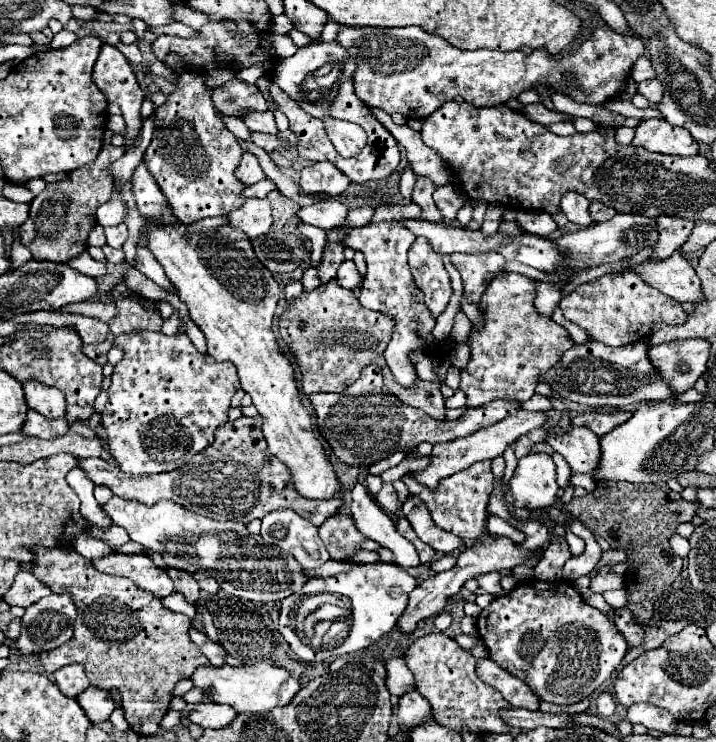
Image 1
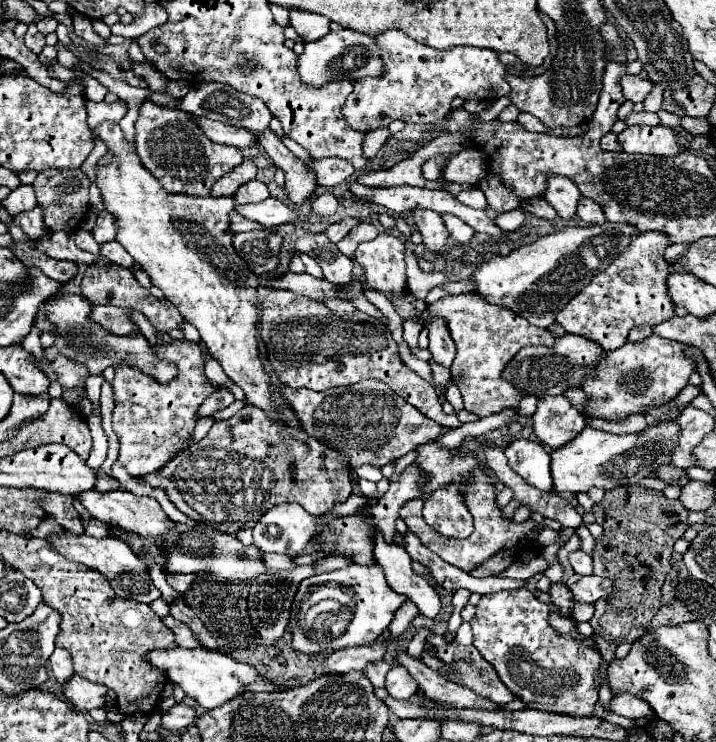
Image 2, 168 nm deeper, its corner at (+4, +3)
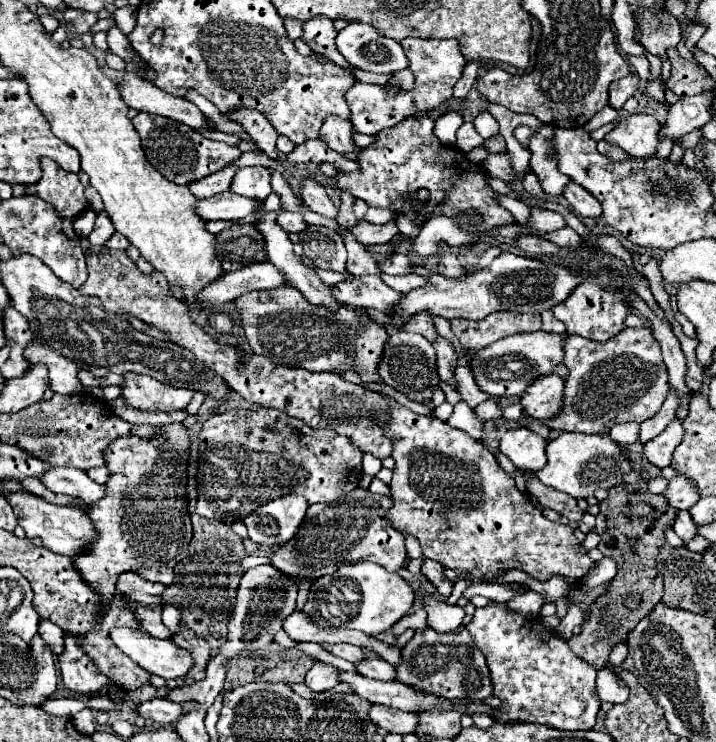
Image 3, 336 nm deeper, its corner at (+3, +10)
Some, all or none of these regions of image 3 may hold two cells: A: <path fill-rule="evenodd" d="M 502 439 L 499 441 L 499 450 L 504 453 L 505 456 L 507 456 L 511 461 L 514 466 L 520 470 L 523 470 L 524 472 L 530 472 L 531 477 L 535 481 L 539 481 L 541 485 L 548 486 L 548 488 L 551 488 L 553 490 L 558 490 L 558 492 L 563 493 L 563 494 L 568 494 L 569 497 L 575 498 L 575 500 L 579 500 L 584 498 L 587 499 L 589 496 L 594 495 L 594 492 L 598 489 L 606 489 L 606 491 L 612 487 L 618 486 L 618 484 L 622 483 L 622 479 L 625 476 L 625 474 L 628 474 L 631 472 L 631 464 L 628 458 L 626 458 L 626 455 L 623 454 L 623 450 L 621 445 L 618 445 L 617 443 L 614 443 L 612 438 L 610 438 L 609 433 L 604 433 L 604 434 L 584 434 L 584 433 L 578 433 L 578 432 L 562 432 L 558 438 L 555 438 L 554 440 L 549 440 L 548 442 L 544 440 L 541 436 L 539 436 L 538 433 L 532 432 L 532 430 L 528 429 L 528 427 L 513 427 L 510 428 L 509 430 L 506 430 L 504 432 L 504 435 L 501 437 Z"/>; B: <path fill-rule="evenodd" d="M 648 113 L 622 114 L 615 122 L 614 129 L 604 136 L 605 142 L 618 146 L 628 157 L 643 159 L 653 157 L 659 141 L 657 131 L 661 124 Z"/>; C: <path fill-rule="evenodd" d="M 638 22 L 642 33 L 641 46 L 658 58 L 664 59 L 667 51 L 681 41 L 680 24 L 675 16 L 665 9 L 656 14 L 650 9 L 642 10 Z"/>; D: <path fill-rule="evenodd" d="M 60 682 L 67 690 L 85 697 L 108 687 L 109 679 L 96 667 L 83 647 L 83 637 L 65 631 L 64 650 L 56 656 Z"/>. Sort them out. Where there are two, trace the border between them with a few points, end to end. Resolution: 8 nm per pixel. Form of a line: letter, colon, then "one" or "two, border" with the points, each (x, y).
A: two, border (547, 442), (545, 446), (546, 461), (538, 469), (530, 472)
B: one
C: one
D: one

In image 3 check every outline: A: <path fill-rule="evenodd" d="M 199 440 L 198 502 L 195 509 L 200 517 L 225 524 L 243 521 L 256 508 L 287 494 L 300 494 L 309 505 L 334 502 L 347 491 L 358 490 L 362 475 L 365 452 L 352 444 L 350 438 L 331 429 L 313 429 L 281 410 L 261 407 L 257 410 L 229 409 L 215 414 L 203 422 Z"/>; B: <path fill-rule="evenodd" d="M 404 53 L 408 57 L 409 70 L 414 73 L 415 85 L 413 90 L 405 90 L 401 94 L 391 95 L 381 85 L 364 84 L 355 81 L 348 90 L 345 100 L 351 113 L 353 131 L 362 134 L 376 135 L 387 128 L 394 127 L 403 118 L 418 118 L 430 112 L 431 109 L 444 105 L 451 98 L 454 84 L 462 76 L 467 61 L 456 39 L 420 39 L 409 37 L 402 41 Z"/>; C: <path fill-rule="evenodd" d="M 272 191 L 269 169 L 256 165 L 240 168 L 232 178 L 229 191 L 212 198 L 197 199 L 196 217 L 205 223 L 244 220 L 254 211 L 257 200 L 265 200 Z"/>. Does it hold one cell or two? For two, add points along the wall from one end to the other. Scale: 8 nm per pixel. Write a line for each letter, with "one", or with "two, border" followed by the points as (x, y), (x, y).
A: one
B: one
C: two, border (228, 191), (252, 197), (256, 200)

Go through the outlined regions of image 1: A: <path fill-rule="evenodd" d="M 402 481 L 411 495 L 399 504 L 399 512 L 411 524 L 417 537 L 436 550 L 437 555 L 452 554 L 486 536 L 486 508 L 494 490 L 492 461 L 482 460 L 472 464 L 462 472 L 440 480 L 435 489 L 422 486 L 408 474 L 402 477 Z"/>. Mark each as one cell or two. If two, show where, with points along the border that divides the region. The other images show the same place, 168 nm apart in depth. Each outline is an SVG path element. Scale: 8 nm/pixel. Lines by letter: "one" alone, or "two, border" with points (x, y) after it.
A: two, border (411, 495), (416, 495), (426, 505), (430, 518), (439, 527), (458, 535), (467, 543)

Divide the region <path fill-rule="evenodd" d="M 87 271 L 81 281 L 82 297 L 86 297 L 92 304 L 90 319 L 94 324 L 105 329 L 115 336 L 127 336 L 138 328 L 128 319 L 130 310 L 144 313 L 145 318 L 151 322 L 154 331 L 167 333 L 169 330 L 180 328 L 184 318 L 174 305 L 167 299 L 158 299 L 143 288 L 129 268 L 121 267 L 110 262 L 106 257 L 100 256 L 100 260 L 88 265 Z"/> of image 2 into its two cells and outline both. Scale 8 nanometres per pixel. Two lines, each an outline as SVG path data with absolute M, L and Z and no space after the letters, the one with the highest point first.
M100 256L100 260L88 265L87 271L81 281L82 297L86 297L92 306L114 306L127 310L137 310L144 313L145 318L151 322L154 331L167 333L169 330L180 328L184 318L174 305L167 299L158 299L143 288L129 268L121 267L110 262L106 257Z
M92 306L90 319L115 336L127 336L138 328L128 319L130 310L114 306Z

